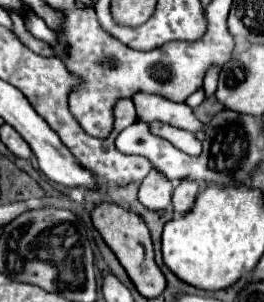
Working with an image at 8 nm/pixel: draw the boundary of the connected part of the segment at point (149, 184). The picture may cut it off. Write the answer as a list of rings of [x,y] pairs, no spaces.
[[[151,170],[145,176],[145,180],[141,182],[139,202],[155,212],[169,210],[171,208],[171,194],[173,194],[171,182],[165,180],[161,174],[155,174],[155,170]]]

